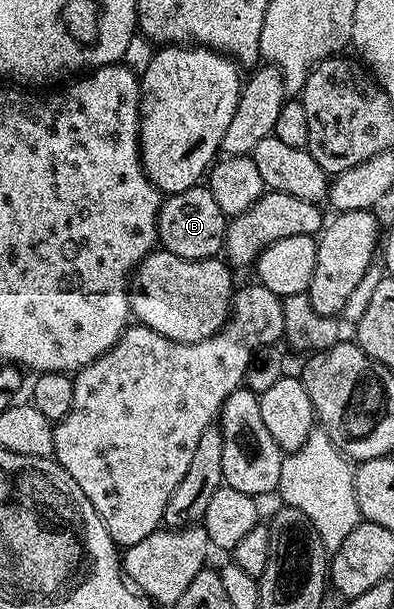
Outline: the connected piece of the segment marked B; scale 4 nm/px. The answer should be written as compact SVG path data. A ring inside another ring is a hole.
M198 185L191 189L183 189L183 193L162 198L157 218L157 238L160 246L175 253L175 257L212 259L222 254L226 226L227 217L223 209L219 209L219 204L208 186Z

